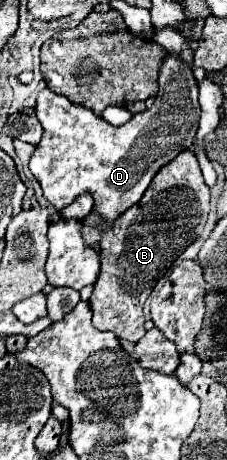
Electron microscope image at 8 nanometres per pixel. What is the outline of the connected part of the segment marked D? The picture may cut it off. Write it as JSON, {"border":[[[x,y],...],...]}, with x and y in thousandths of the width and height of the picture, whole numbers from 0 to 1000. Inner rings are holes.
{"border":[[[731,115],[696,163],[696,189],[670,233],[581,250],[537,276],[467,267],[449,254],[414,250],[405,237],[335,228],[282,207],[229,202],[211,189],[167,202],[159,254],[194,276],[194,298],[132,341],[132,372],[167,389],[194,428],[256,463],[352,420],[396,415],[414,454],[485,485],[617,437],[714,359],[749,354],[811,324],[837,324],[881,259],[872,185],[846,146],[775,115]]]}

